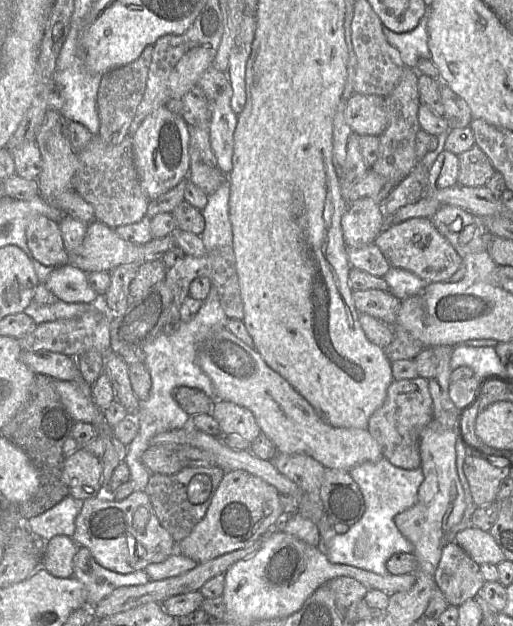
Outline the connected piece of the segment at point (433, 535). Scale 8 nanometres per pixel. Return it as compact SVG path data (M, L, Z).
M433 419L420 434L420 468L424 480L418 489L417 503L410 509L395 517L395 524L401 534L414 546L418 568L434 574L444 546L450 542L448 533L458 525L466 509L464 489L461 485L456 467L456 441L458 429L446 428L438 420Z

